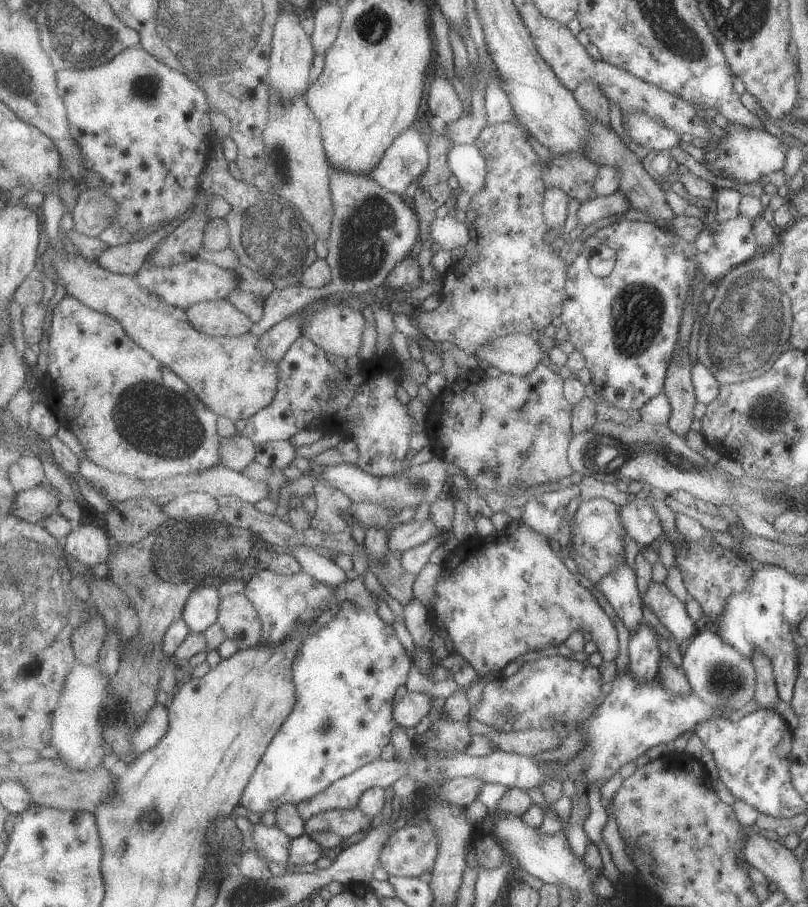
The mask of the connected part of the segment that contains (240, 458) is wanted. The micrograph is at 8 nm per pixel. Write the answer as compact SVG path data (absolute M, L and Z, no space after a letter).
M239 432L236 436L222 439L222 462L227 467L242 473L257 460L258 445L247 434Z

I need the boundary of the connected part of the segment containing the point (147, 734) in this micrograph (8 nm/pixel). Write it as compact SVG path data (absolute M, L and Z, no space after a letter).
M160 703L150 714L148 720L142 724L138 734L132 738L134 748L139 755L158 748L171 727L169 704Z

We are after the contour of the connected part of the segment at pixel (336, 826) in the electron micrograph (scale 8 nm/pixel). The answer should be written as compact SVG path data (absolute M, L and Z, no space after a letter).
M360 806L350 810L329 810L310 817L306 821L306 830L310 835L330 831L341 834L345 838L352 838L354 834L371 828L373 819Z

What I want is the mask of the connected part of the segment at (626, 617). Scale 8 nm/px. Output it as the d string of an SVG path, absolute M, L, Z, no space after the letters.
M626 562L618 564L597 586L616 611L628 632L636 632L644 622L637 576Z

